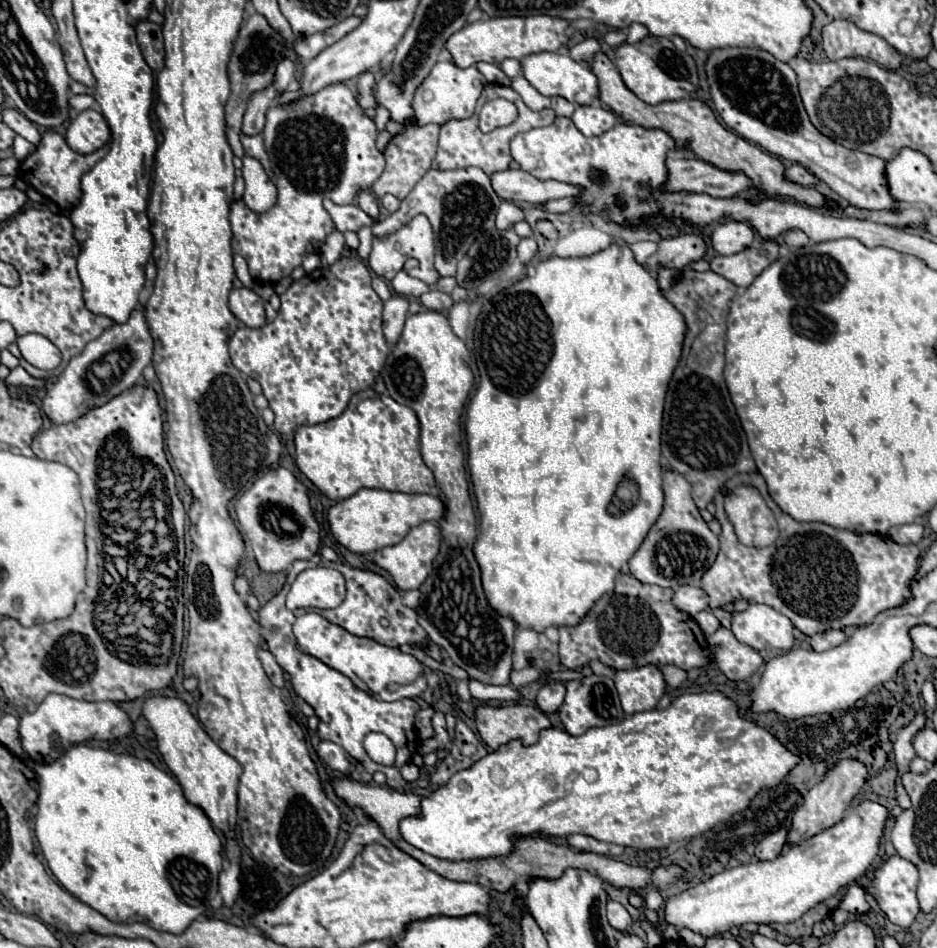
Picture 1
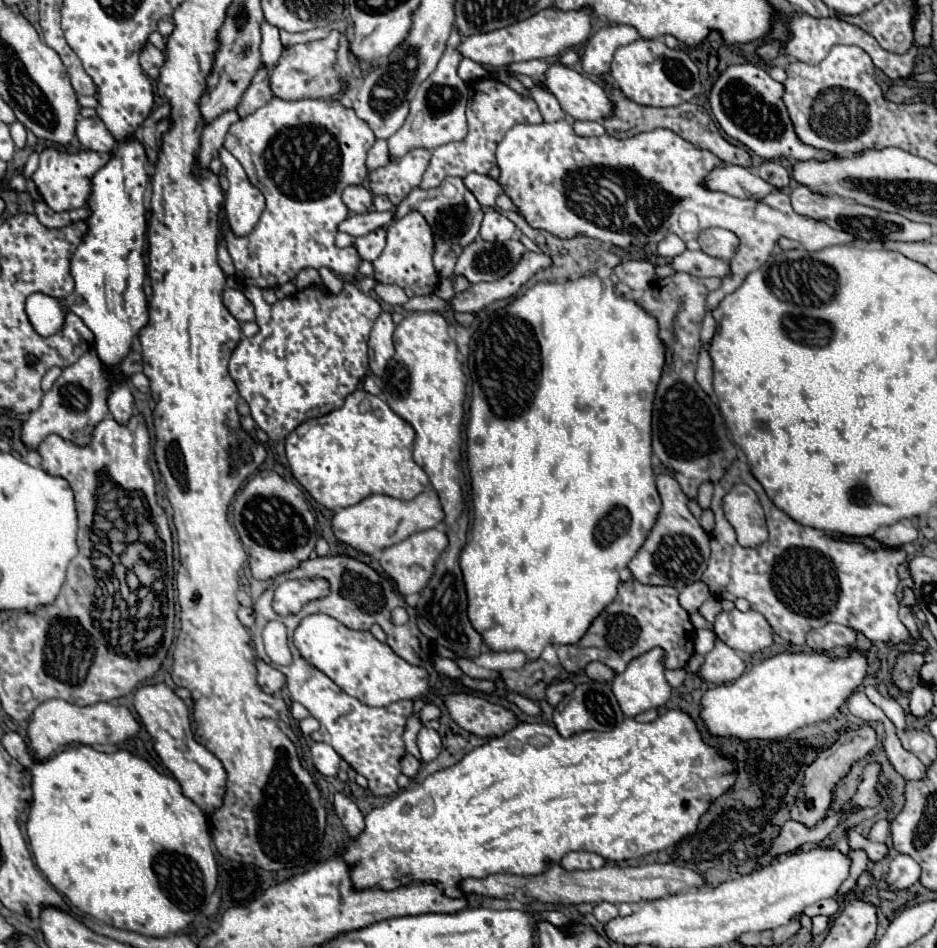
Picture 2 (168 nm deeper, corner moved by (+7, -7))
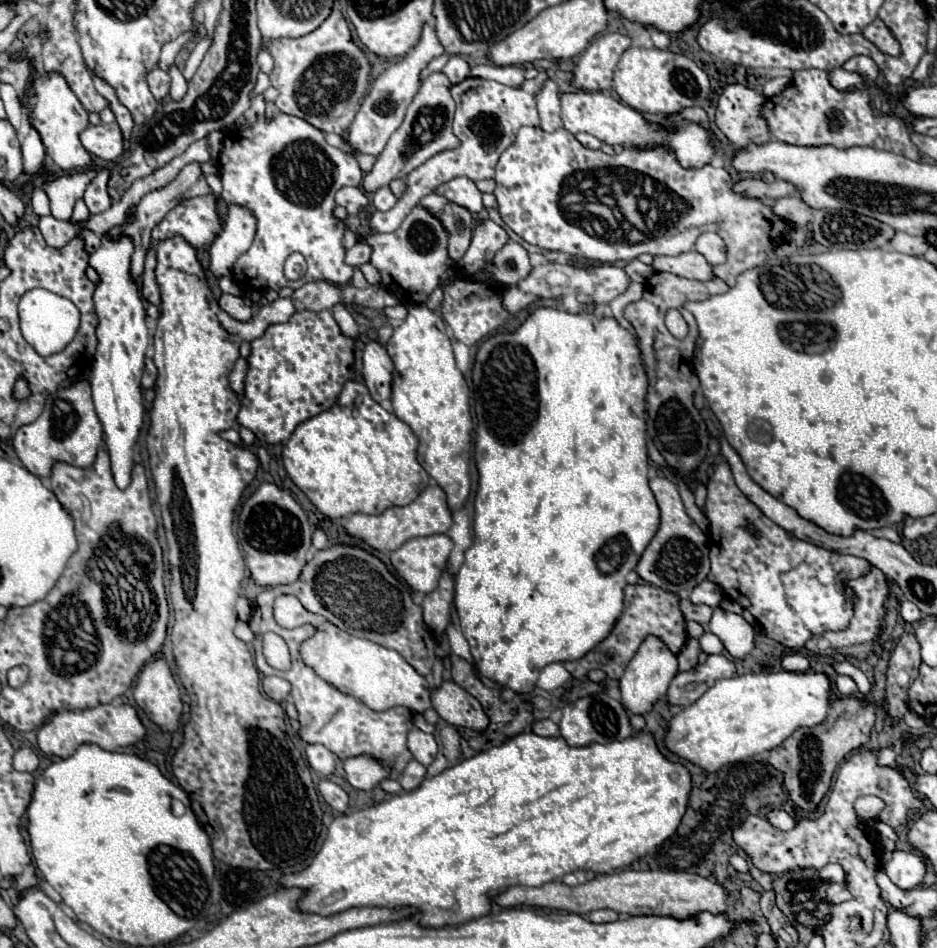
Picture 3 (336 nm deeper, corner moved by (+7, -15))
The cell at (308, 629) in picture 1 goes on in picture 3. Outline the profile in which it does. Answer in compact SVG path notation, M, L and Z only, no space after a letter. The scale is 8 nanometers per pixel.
M312 614L310 624L314 624L318 632L302 644L300 654L304 662L312 666L312 670L328 684L336 686L344 694L362 700L368 708L376 712L384 712L394 706L406 706L408 710L420 714L432 706L428 682L396 650L388 650L370 640L342 632L316 614Z

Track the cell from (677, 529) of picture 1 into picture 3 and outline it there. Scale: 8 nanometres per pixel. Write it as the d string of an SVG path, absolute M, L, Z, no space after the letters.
M652 478L650 488L656 496L662 516L660 516L660 528L658 528L656 536L650 540L644 554L640 556L642 562L638 562L638 566L636 566L636 574L642 580L650 582L652 586L664 588L674 594L686 594L696 584L706 580L706 576L710 572L708 536L688 518L676 484L672 484L666 478Z

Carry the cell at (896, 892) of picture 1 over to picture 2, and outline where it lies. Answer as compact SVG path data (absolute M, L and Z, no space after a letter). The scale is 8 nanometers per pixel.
M898 854L890 862L890 870L886 874L886 882L890 890L908 890L914 882L920 880L920 866L904 854Z

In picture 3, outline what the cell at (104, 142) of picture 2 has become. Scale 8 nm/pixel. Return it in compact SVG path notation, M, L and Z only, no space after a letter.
M98 124L90 126L80 136L84 148L102 160L118 160L124 154L124 138L120 126L114 124Z

